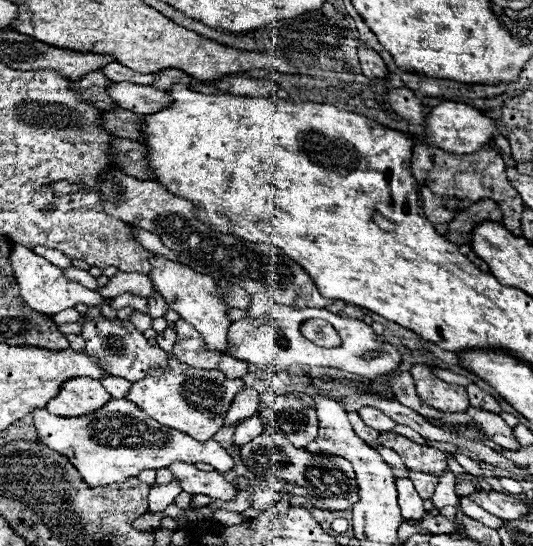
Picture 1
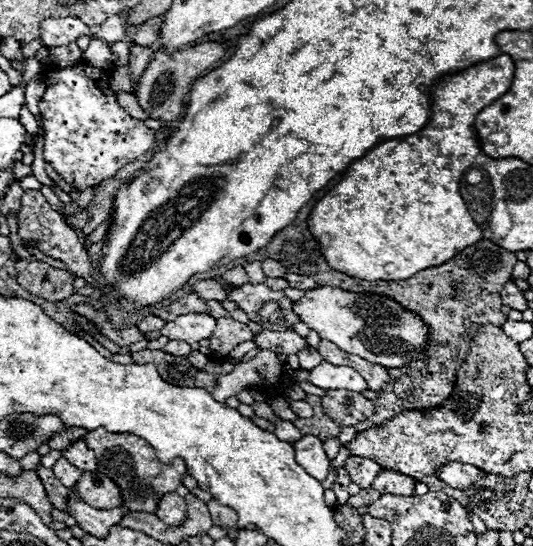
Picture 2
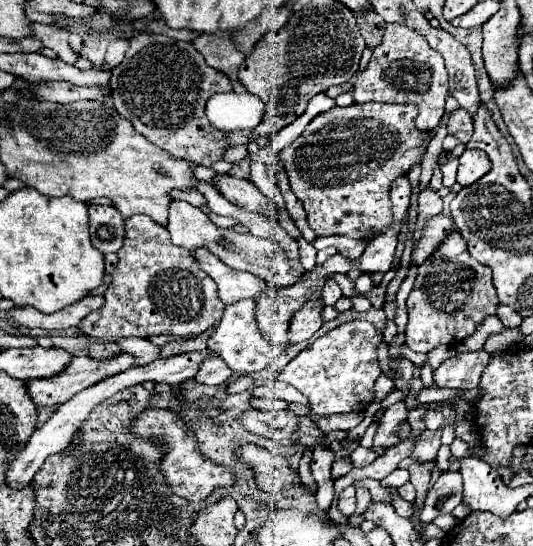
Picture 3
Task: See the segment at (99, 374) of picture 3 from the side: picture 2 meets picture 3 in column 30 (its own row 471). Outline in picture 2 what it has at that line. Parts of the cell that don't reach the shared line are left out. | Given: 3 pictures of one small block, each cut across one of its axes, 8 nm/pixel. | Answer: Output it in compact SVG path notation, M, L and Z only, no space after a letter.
M380 470L380 476L372 482L372 488L380 494L396 494L396 496L410 496L414 490L416 480L412 476L404 476L396 470Z

